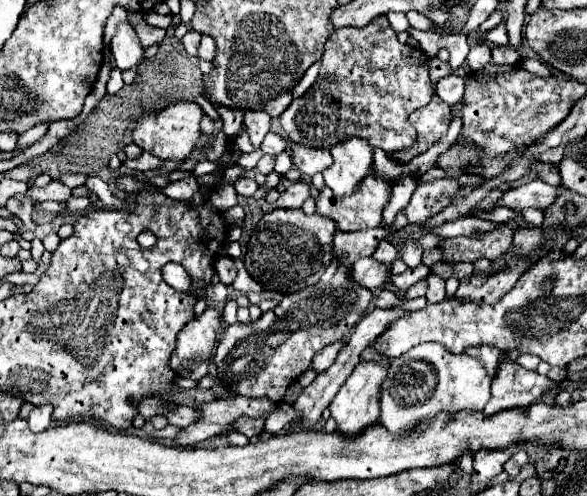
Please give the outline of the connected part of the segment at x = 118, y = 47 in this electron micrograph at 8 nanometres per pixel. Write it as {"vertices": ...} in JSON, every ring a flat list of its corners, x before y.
{"vertices":[[129,23,119,25,119,29,111,41,111,53,121,71,135,67,143,59,145,49,141,47,137,33,133,31,133,25,129,25]]}

